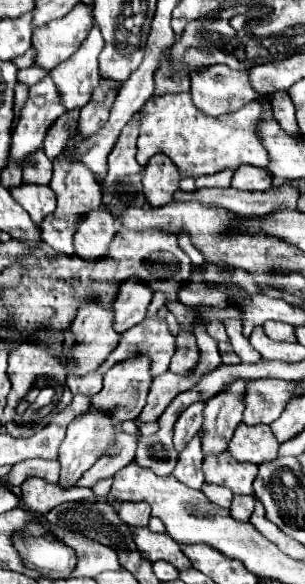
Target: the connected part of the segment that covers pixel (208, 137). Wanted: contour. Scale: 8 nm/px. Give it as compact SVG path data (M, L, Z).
M189 93L149 99L141 111L137 161L141 167L145 167L155 153L163 153L175 163L181 177L187 175L195 179L201 175L219 173L223 169L237 169L243 163L267 167L267 153L257 135L257 123L261 121L261 113L263 105L259 99L223 117L207 117L205 113L199 113L199 109L191 105Z

